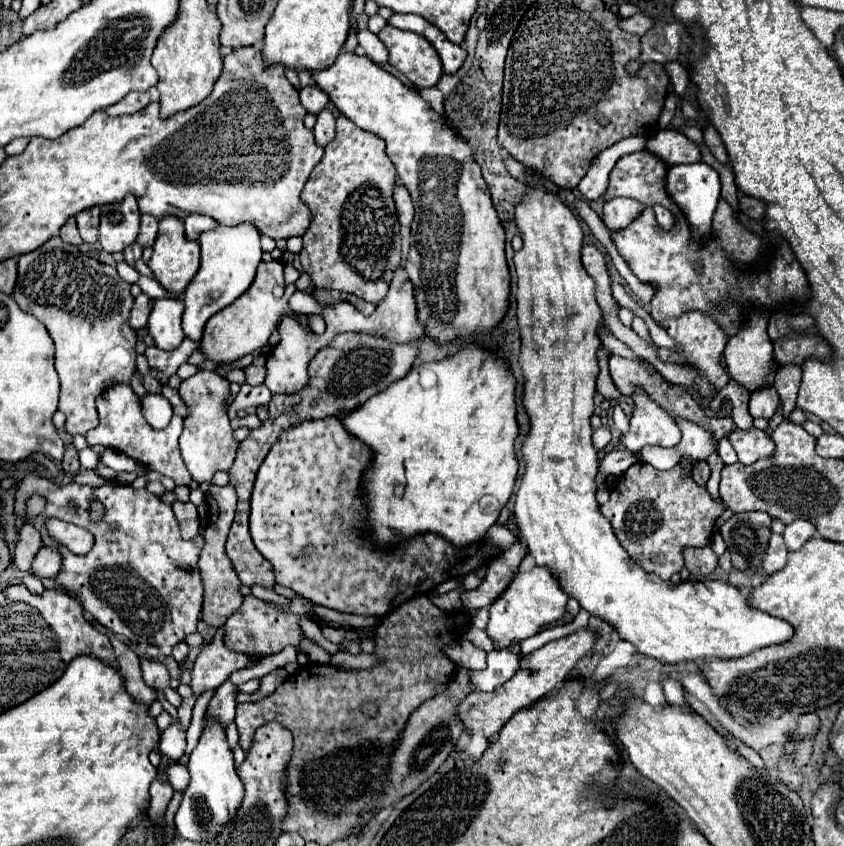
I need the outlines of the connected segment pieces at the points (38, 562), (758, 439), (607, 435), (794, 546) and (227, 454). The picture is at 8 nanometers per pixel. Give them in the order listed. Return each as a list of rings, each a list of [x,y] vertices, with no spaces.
[[[41,547],[33,559],[31,573],[39,579],[53,579],[61,569],[61,557],[49,547]]]
[[[751,427],[749,431],[735,429],[727,439],[731,441],[743,465],[751,465],[763,457],[773,457],[775,453],[773,439],[765,431],[759,431],[755,427]]]
[[[601,427],[601,429],[593,431],[593,447],[595,447],[597,451],[605,449],[609,443],[611,443],[611,431],[609,431],[607,427]]]
[[[807,519],[789,523],[789,525],[785,527],[785,533],[783,533],[783,537],[785,537],[785,545],[787,545],[789,551],[797,551],[797,549],[801,549],[801,545],[803,545],[809,537],[813,537],[813,535],[815,535],[815,525],[809,523]]]
[[[201,370],[181,382],[178,391],[189,409],[185,429],[179,437],[183,461],[195,481],[209,483],[217,471],[227,471],[231,467],[233,455],[237,451],[231,421],[227,415],[229,381],[215,371]]]

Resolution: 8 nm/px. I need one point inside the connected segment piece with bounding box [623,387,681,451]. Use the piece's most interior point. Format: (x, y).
(650, 425)

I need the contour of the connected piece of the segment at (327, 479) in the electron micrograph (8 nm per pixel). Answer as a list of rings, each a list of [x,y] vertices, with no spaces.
[[[321,419],[321,421],[307,421],[307,423],[301,423],[297,427],[291,427],[289,431],[285,431],[277,443],[271,447],[271,451],[267,453],[263,465],[259,467],[259,473],[257,473],[257,479],[255,479],[255,487],[253,487],[253,495],[251,495],[251,521],[249,521],[249,529],[251,529],[251,537],[253,537],[253,543],[255,547],[259,549],[259,553],[273,565],[275,569],[275,581],[281,585],[281,587],[287,587],[287,589],[293,589],[297,591],[299,595],[303,595],[305,599],[309,599],[311,603],[315,605],[323,605],[323,607],[329,607],[329,609],[335,609],[335,611],[343,611],[343,613],[355,613],[355,615],[373,615],[373,617],[385,617],[389,611],[393,611],[395,607],[399,607],[405,599],[411,599],[415,595],[427,595],[431,593],[441,581],[447,581],[447,579],[457,579],[457,577],[465,577],[467,573],[473,573],[477,567],[481,567],[483,563],[489,563],[491,561],[491,549],[481,541],[477,545],[469,545],[469,547],[453,547],[451,543],[447,543],[445,539],[433,535],[433,533],[427,533],[423,537],[413,537],[409,543],[401,543],[397,547],[397,551],[389,553],[389,551],[383,551],[383,549],[377,549],[373,547],[373,543],[369,539],[363,539],[363,501],[361,501],[361,495],[359,495],[359,477],[363,473],[363,469],[367,467],[369,463],[369,449],[365,447],[365,443],[361,443],[357,437],[349,435],[341,421],[339,419]]]

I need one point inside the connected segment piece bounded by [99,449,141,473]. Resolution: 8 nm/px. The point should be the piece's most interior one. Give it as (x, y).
(116, 460)

